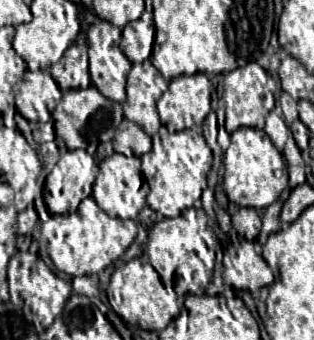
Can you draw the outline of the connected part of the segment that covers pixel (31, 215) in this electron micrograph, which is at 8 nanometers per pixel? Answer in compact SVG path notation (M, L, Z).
M29 207L25 211L19 213L18 222L18 235L25 235L30 233L39 221L39 217L34 207Z

